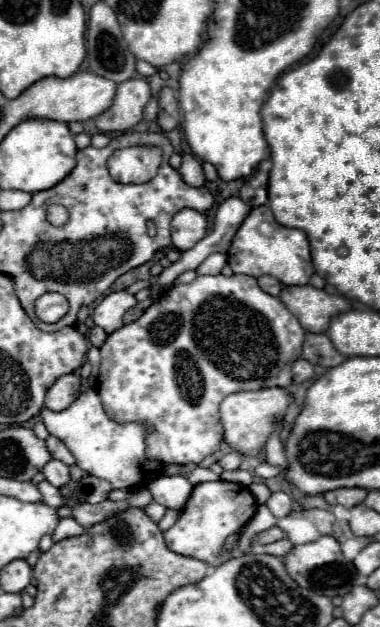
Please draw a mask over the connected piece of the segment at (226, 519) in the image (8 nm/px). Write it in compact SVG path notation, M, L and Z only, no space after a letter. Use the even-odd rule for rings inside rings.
M224 480L198 484L194 486L192 496L184 506L178 522L164 532L164 542L176 554L202 560L210 566L220 566L222 562L234 556L234 550L226 550L228 536L238 534L244 528L244 524L250 522L250 518L256 512L256 506L258 504L254 496L242 484L224 482Z

